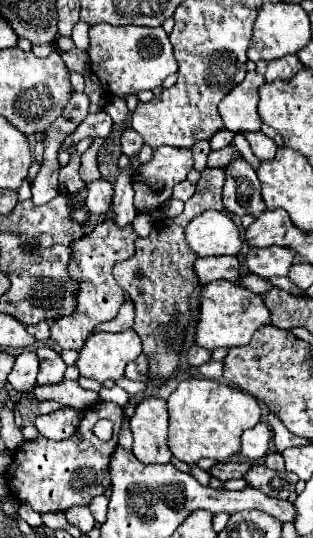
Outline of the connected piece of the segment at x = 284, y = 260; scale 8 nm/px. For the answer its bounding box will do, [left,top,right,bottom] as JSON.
[246,245,294,277]

